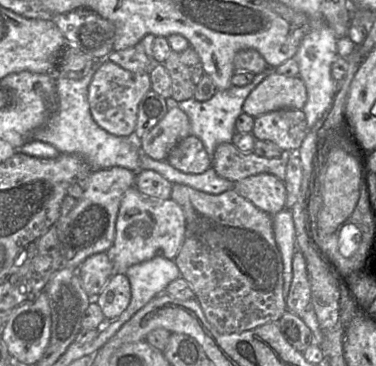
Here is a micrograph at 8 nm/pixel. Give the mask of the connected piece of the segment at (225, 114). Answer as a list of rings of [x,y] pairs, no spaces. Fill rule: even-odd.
[[[268,67],[261,73],[255,74],[251,83],[245,86],[231,86],[226,90],[217,90],[216,93],[207,101],[200,102],[194,97],[176,104],[183,110],[190,121],[191,135],[197,136],[203,143],[207,153],[212,156],[216,147],[222,143],[231,143],[235,134],[235,122],[243,112],[244,101],[250,92],[263,81],[274,68]]]

